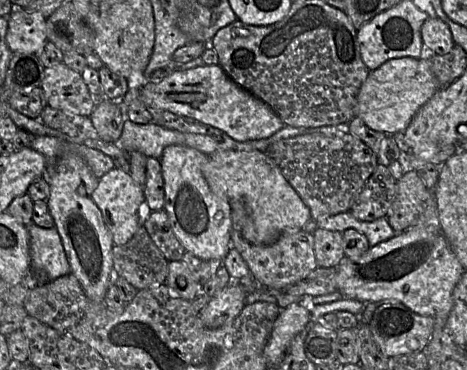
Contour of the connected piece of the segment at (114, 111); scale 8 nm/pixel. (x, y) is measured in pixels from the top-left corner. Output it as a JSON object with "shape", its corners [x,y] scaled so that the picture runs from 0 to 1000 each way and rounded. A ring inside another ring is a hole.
{"shape":[[[212,268],[193,311],[210,370],[231,386],[246,386],[263,351],[263,308],[251,284],[253,270]]]}

